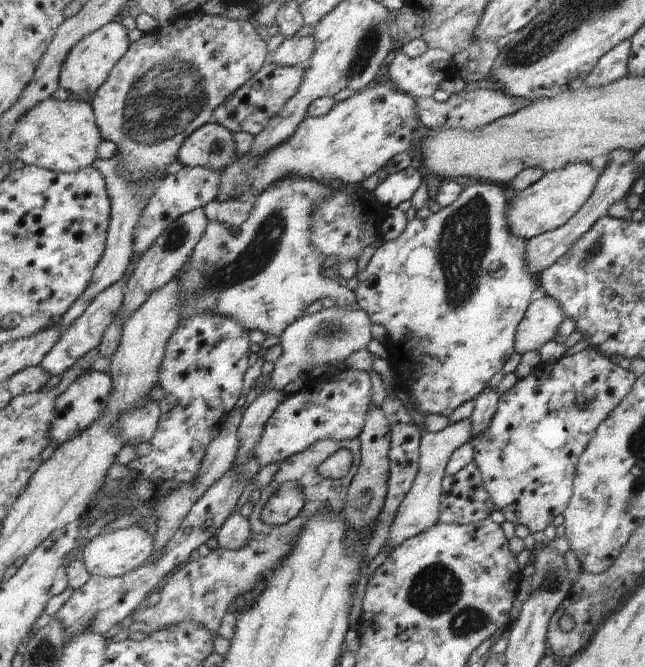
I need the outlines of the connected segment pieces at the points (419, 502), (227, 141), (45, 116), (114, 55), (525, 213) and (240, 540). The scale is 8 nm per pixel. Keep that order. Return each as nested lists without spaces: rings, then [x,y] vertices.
[[[465,419],[458,423],[449,424],[438,433],[422,432],[420,444],[420,471],[411,487],[409,494],[403,499],[397,516],[390,528],[388,546],[395,548],[401,546],[411,537],[417,537],[435,526],[440,520],[441,497],[443,494],[443,483],[446,477],[446,468],[456,450],[465,443],[474,439],[473,423],[471,419]]]
[[[217,122],[207,123],[183,143],[178,160],[191,168],[205,167],[223,171],[237,160],[233,133]]]
[[[49,97],[16,122],[12,135],[5,143],[11,155],[25,165],[37,165],[58,173],[76,173],[96,162],[97,146],[103,140],[91,103]]]
[[[110,22],[93,32],[92,35],[86,36],[65,59],[64,67],[60,72],[60,87],[73,94],[85,96],[85,98],[94,96],[107,82],[112,70],[116,68],[116,64],[132,47],[129,33],[130,30],[127,30],[122,23]]]
[[[590,162],[568,164],[563,169],[548,172],[538,183],[516,192],[508,202],[508,227],[516,237],[530,241],[537,235],[561,228],[585,206],[595,192],[601,172]]]
[[[239,512],[233,513],[215,537],[219,547],[238,551],[248,545],[252,537],[252,523]]]

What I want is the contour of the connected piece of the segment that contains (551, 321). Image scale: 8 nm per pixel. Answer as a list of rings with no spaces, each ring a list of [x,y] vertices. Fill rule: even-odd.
[[[549,295],[532,302],[516,334],[516,352],[539,351],[553,339],[559,339],[557,330],[567,318],[562,306]]]

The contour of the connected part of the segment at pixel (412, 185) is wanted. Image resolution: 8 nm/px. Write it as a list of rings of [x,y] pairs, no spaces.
[[[410,166],[408,169],[398,173],[387,175],[384,180],[379,182],[374,195],[387,208],[399,208],[403,202],[411,200],[415,193],[423,184],[423,176],[417,166]]]

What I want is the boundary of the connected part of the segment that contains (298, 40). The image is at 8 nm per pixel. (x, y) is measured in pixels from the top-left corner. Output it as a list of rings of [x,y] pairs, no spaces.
[[[295,35],[284,40],[277,50],[269,51],[269,61],[281,66],[304,66],[315,51],[316,40],[313,35],[308,37]]]

